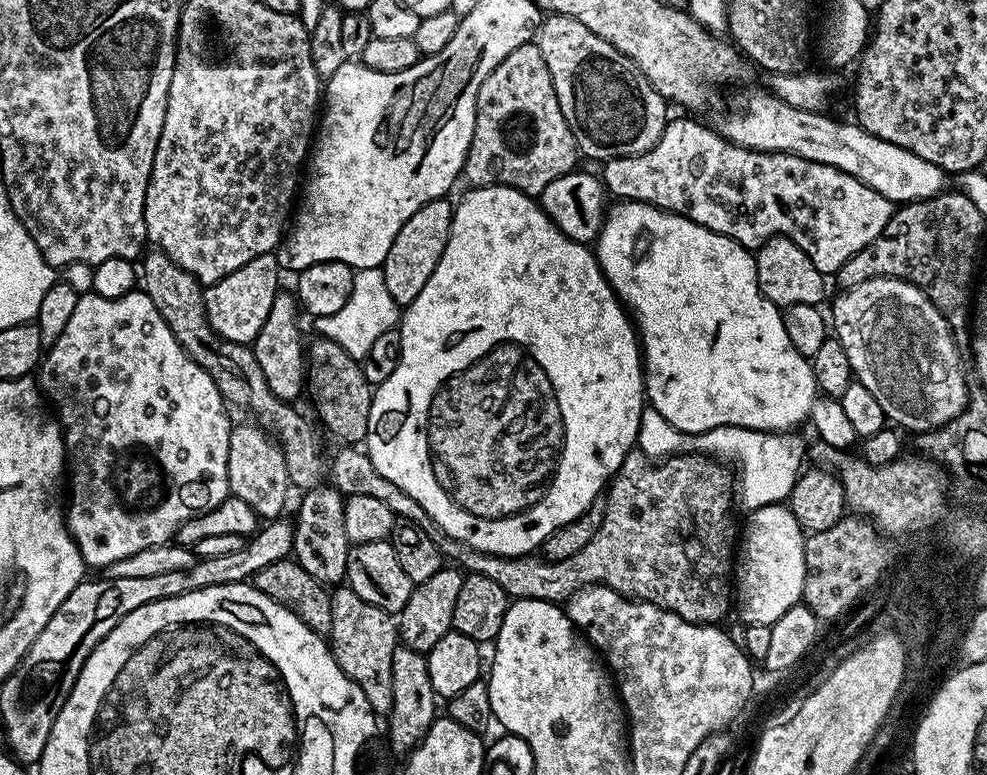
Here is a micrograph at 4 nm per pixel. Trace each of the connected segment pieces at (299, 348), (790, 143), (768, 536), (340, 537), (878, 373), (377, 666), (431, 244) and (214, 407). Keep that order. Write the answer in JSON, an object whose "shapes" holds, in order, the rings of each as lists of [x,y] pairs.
{"shapes":[[[[277,292],[274,303],[270,305],[270,314],[266,314],[266,322],[262,330],[258,330],[258,338],[251,349],[258,358],[258,366],[262,366],[262,374],[266,374],[266,386],[270,386],[278,399],[296,402],[300,391],[303,393],[306,388],[306,344],[300,341],[302,309],[297,297],[288,292]]],[[[752,92],[748,96],[748,101],[737,112],[730,113],[721,124],[718,124],[718,131],[731,144],[752,148],[755,152],[792,152],[795,156],[822,162],[826,166],[834,166],[846,174],[858,178],[866,186],[878,190],[878,194],[882,194],[887,200],[893,202],[925,200],[945,191],[946,174],[938,166],[934,166],[934,162],[926,162],[926,158],[918,158],[918,154],[910,154],[910,150],[902,150],[902,146],[894,146],[894,142],[886,142],[882,138],[870,134],[855,122],[843,124],[840,120],[831,120],[830,117],[824,115],[823,111],[798,110],[794,106],[790,106],[787,99],[779,100],[778,97],[771,96],[768,92]]],[[[764,504],[756,510],[751,523],[743,529],[734,562],[734,580],[739,599],[741,596],[744,602],[745,623],[771,626],[803,599],[805,539],[805,531],[787,505]]],[[[331,486],[309,488],[303,493],[300,513],[294,519],[292,552],[296,563],[317,582],[325,586],[336,586],[348,575],[348,550],[350,543],[344,517],[345,497]]],[[[893,276],[874,278],[843,289],[839,294],[841,296],[832,304],[831,331],[835,339],[842,342],[846,358],[850,358],[855,383],[866,386],[866,390],[878,398],[878,406],[882,406],[885,417],[897,429],[933,433],[958,419],[966,407],[964,368],[960,365],[960,352],[956,349],[958,341],[934,302],[930,302],[918,286]]],[[[347,586],[337,587],[331,597],[330,647],[336,665],[359,684],[377,713],[387,713],[392,706],[392,655],[398,646],[397,621],[378,606],[358,598]]],[[[448,198],[431,200],[423,204],[398,230],[394,242],[390,242],[390,250],[386,254],[382,271],[386,278],[386,290],[390,290],[390,298],[394,298],[397,306],[407,306],[422,294],[426,282],[430,282],[430,274],[434,274],[434,266],[438,266],[438,258],[442,258],[442,250],[446,250],[446,242],[450,238],[452,225],[453,201]]],[[[142,290],[127,292],[122,298],[102,298],[95,294],[84,294],[72,308],[64,329],[56,341],[51,341],[46,355],[38,368],[38,383],[40,391],[50,401],[55,415],[64,429],[64,447],[67,455],[76,463],[76,473],[72,476],[72,505],[66,508],[66,523],[68,531],[75,537],[84,555],[85,565],[89,569],[107,569],[108,565],[122,558],[130,558],[138,551],[150,547],[167,545],[179,533],[180,527],[192,519],[201,516],[211,508],[216,508],[223,500],[227,500],[228,491],[228,439],[234,427],[233,421],[228,421],[229,409],[224,396],[214,386],[214,378],[198,366],[182,350],[178,338],[166,326],[162,314],[154,307],[154,302]]]]}

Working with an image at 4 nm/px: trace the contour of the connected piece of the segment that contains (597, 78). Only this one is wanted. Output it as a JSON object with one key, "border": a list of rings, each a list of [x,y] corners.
{"border":[[[548,14],[543,17],[534,43],[546,61],[546,70],[550,70],[558,106],[562,106],[562,114],[572,127],[577,149],[583,155],[585,152],[597,162],[623,156],[641,156],[655,146],[658,138],[662,138],[662,130],[670,119],[669,105],[664,97],[658,94],[658,90],[654,90],[654,86],[650,86],[646,74],[638,70],[629,56],[622,55],[614,46],[610,46],[610,42],[598,38],[594,30],[582,26],[582,22],[569,16]]]}

